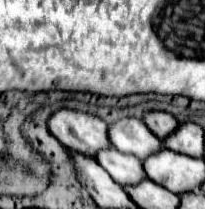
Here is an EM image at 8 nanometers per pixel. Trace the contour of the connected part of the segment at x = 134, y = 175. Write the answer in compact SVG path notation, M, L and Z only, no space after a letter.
M113 147L101 149L101 153L97 153L97 163L119 185L135 185L141 179L145 179L145 171L143 171L141 159L131 157L129 153L121 153L121 151L113 149Z

